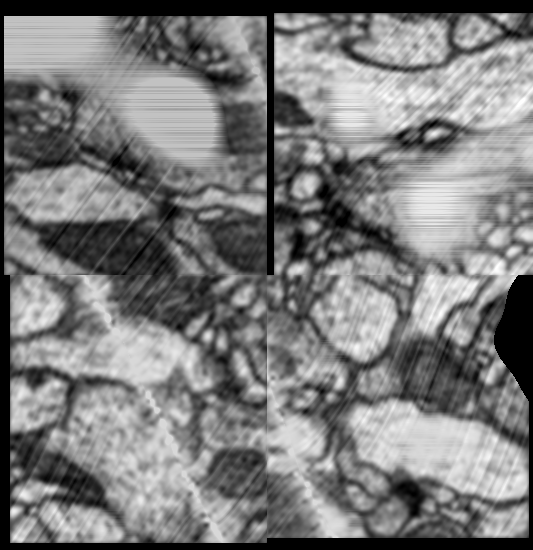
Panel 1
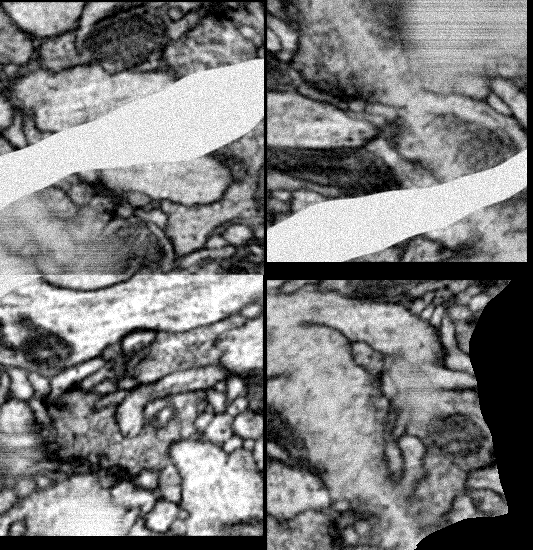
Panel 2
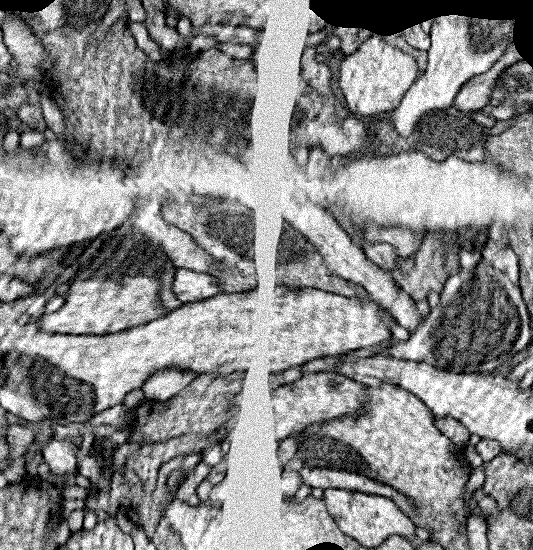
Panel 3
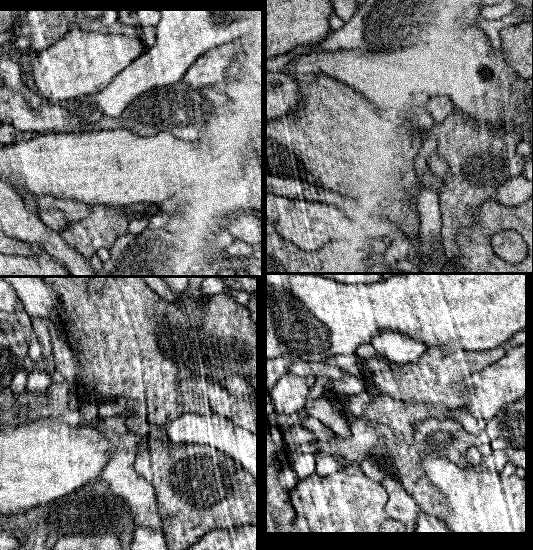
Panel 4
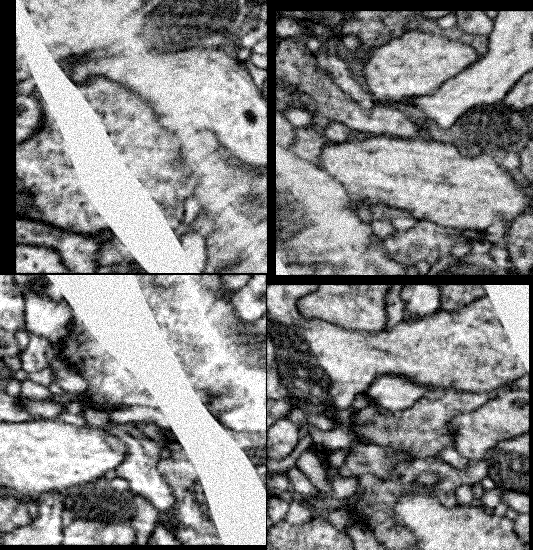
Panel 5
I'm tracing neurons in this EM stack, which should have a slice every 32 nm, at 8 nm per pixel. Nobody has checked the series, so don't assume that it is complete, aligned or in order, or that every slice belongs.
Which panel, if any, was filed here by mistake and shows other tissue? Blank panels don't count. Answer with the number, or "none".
none

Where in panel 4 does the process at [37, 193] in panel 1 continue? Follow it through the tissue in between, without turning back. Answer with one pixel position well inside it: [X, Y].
[18, 468]

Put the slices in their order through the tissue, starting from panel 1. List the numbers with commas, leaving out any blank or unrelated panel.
1, 2, 3, 4, 5

